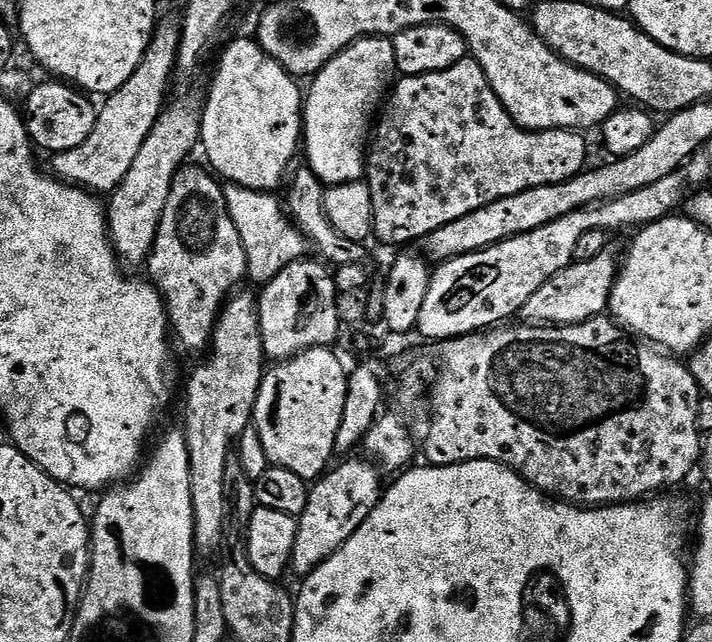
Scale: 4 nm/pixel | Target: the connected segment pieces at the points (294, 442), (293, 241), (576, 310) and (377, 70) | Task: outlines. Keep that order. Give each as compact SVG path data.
M331 347L311 348L298 354L293 360L277 363L273 372L272 369L265 371L256 399L254 427L262 438L262 444L266 446L269 461L277 468L294 470L294 474L309 482L319 480L329 471L333 463L332 456L336 452L338 428L342 426L342 414L346 410L349 373L346 368L344 372L343 362L332 351Z
M228 184L224 188L226 206L230 210L230 218L234 218L234 226L238 226L238 234L242 238L242 246L248 259L248 276L256 279L260 286L272 280L286 266L296 260L305 259L309 241L303 231L288 215L279 195L271 192L255 192L238 184Z
M611 251L603 252L598 258L573 262L550 278L523 304L519 319L536 326L559 326L561 324L581 324L595 316L603 316L612 303L612 287L616 285L618 260Z
M365 36L362 40L355 40L349 48L344 48L332 59L321 72L311 77L310 84L312 89L307 89L306 99L302 104L302 144L308 148L307 165L316 173L325 185L335 186L338 184L355 184L365 179L368 170L368 154L370 151L370 137L374 132L374 121L377 119L378 113L381 111L382 105L385 103L386 97L389 95L390 89L393 87L394 81L397 79L398 69L396 67L396 51L392 45L392 40L382 36Z

